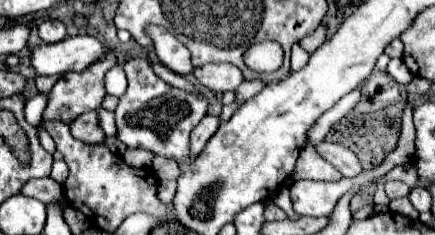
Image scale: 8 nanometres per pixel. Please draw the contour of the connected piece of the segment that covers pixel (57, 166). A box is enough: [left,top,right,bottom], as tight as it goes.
[51,161,69,183]

